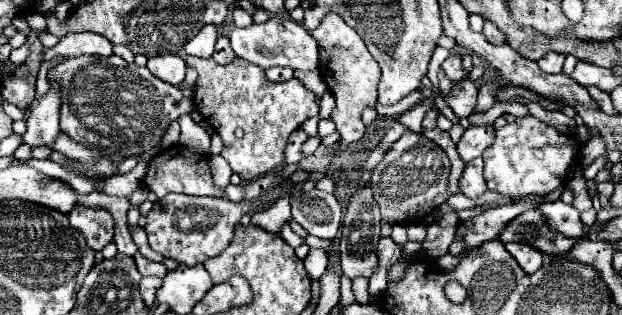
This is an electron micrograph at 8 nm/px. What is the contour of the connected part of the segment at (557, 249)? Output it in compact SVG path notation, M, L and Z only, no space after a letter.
M531 209L531 211L521 213L519 217L515 217L501 231L499 239L503 243L517 241L517 243L531 245L549 257L559 257L559 255L567 253L567 249L571 249L571 245L578 240L559 235L555 229L551 229L549 223L541 217L539 209Z

